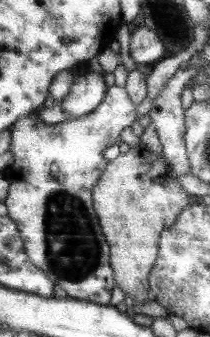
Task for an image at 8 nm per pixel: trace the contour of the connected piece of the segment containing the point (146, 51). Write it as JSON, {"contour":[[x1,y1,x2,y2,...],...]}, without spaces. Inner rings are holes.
{"contour":[[147,27,137,28,131,34,131,58,137,65,159,62,165,57,166,48,157,33,153,33]]}

